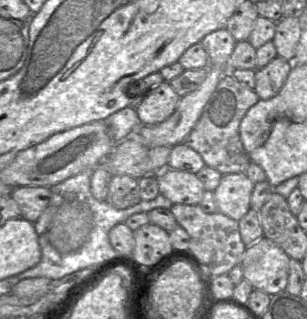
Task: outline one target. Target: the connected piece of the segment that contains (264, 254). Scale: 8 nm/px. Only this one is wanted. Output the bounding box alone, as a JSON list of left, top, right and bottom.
[241,237,291,296]

